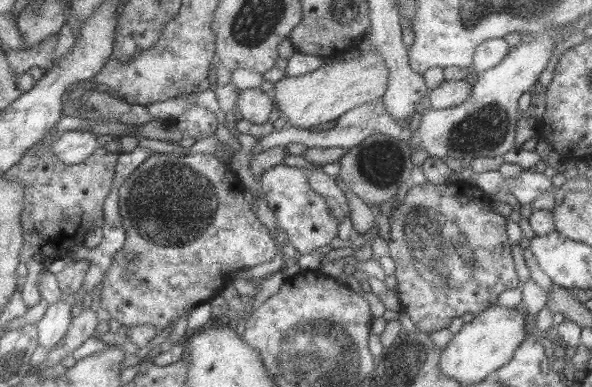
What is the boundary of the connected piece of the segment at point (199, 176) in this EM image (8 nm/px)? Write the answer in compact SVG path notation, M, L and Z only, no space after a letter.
M167 154L147 157L134 171L127 177L127 180L118 190L118 213L121 217L122 232L125 233L125 240L119 253L113 254L111 264L102 276L102 287L100 289L99 305L101 309L107 311L121 327L129 328L131 326L153 326L155 334L159 334L168 323L177 322L178 318L191 311L197 303L207 299L212 299L234 277L236 272L247 267L257 266L262 262L269 262L275 256L279 244L273 237L273 234L255 217L248 204L244 201L244 186L237 186L237 180L233 170L224 168L219 164L216 155L212 154Z

